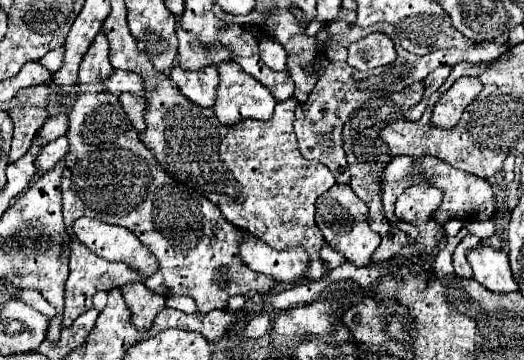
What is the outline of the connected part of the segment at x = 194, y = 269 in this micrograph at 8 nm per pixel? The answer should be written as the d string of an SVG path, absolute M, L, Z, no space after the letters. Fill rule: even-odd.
M101 32L95 36L91 48L81 60L79 66L79 88L77 100L69 112L69 152L65 154L65 172L63 172L63 218L65 226L71 232L71 226L81 216L93 216L99 220L109 222L109 214L113 222L119 226L131 226L133 232L139 234L141 242L151 250L151 254L159 262L159 270L143 282L153 292L163 297L185 294L197 302L197 310L207 314L211 310L227 308L227 300L237 294L247 292L269 292L273 286L271 278L263 278L263 274L255 274L247 270L239 258L235 258L235 250L239 250L239 238L243 238L243 230L235 228L219 208L203 198L199 192L183 186L181 182L173 180L151 154L151 150L141 142L139 130L133 128L127 114L121 108L117 96L107 94L103 86L95 86L95 78L103 78L103 74L111 74L109 62L109 42L107 36Z

